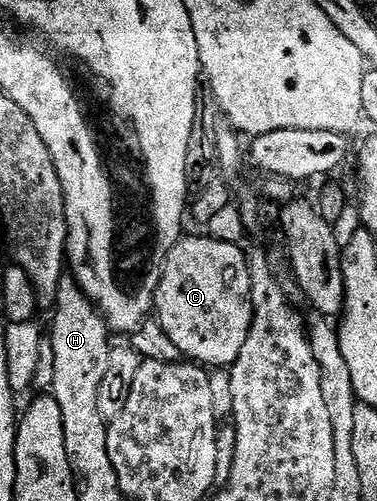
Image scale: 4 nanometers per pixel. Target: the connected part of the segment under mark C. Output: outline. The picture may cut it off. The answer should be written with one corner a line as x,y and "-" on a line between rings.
206,236
187,237
180,237
163,262
153,314
184,359
207,368
230,368
251,327
249,258
242,245

